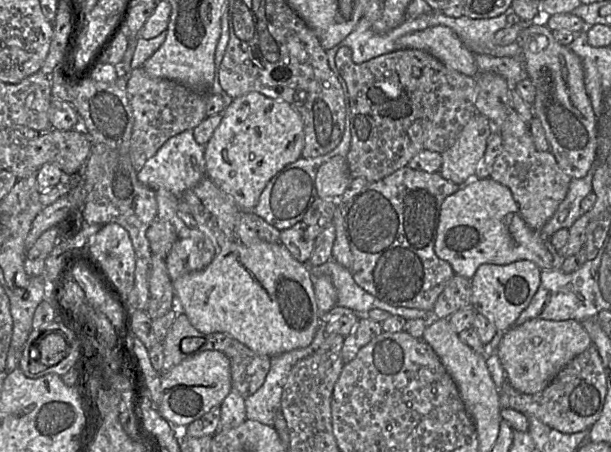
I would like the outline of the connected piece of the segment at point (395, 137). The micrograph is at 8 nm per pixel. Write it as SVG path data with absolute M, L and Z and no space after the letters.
M339 47L335 64L346 83L350 104L351 145L346 160L352 178L362 177L373 183L408 166L409 161L421 151L443 153L476 113L475 78L448 68L425 51L398 49L361 64L355 64L351 54L348 47Z

